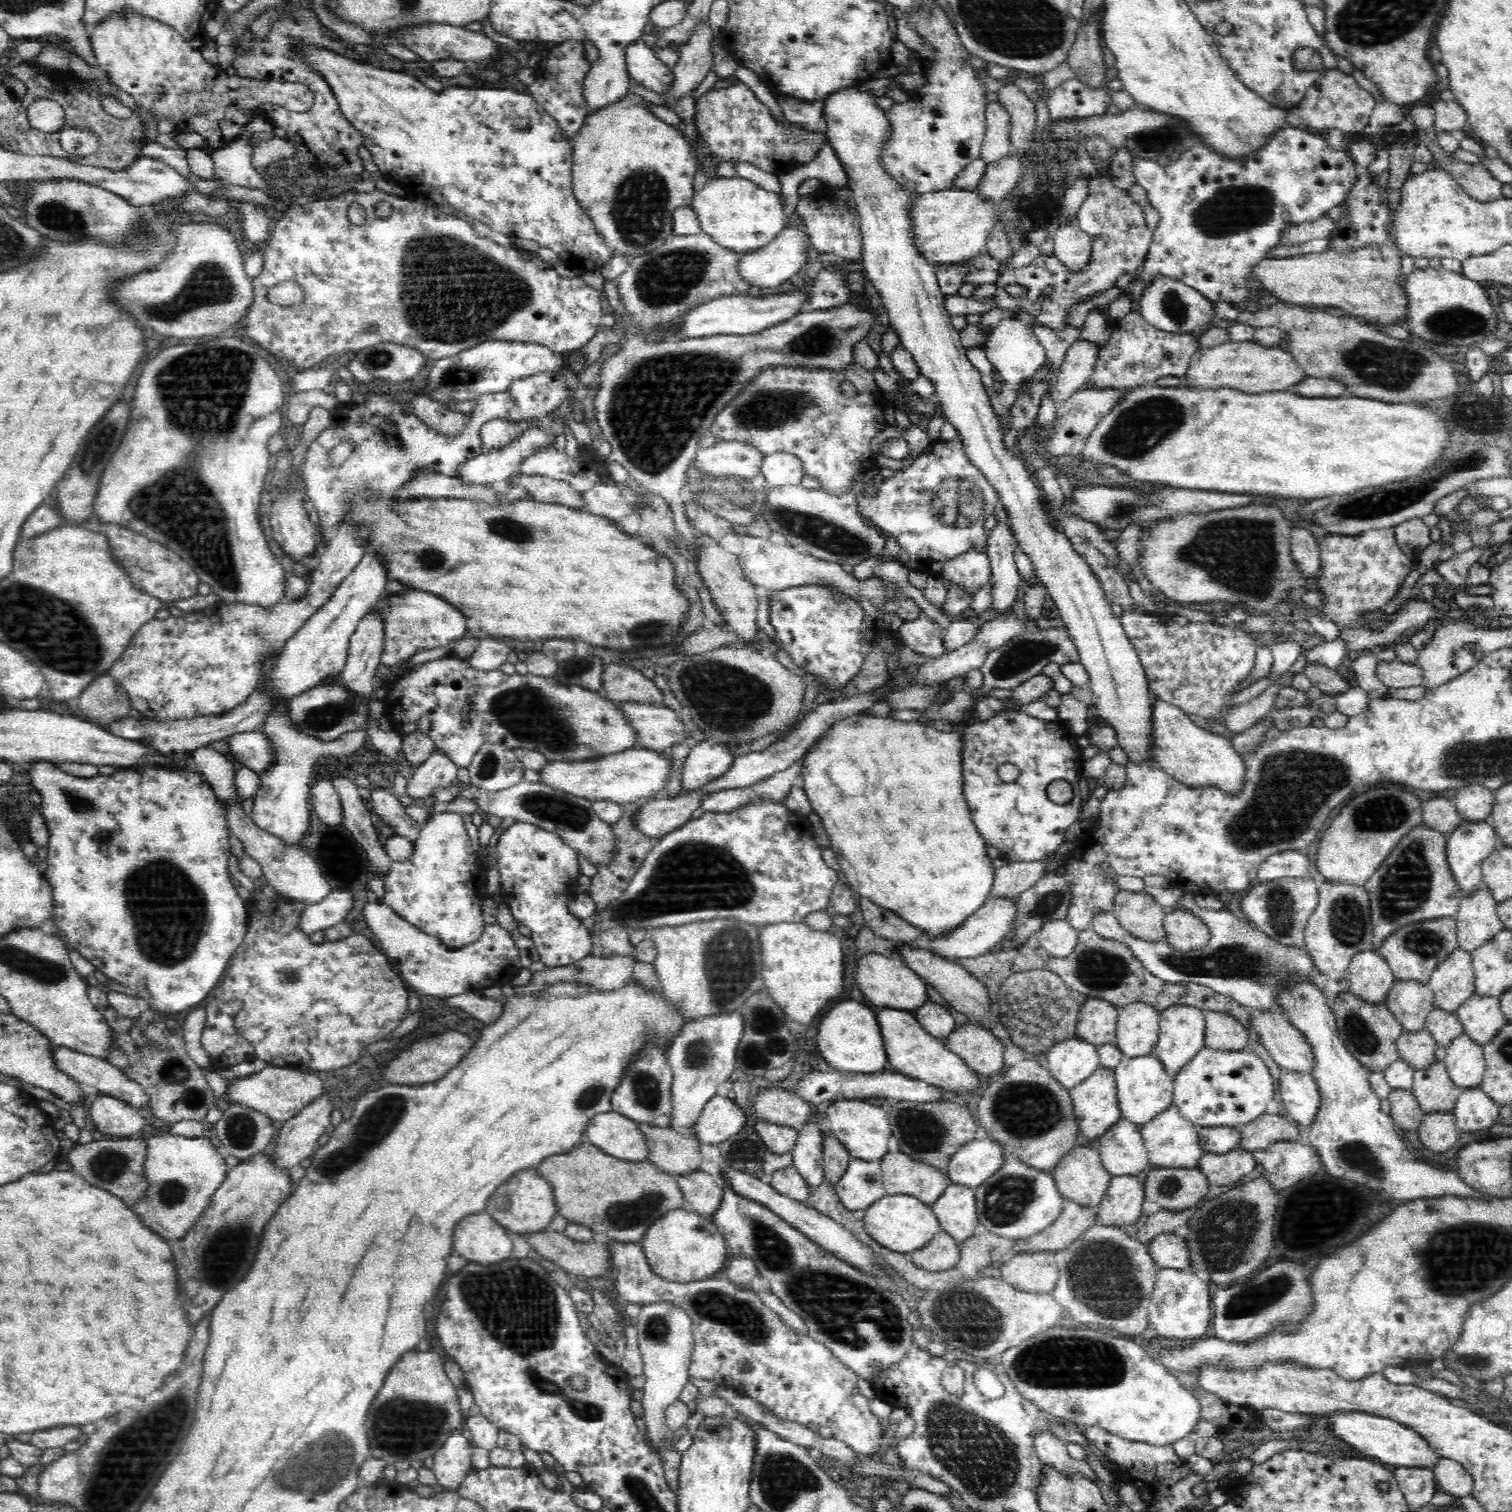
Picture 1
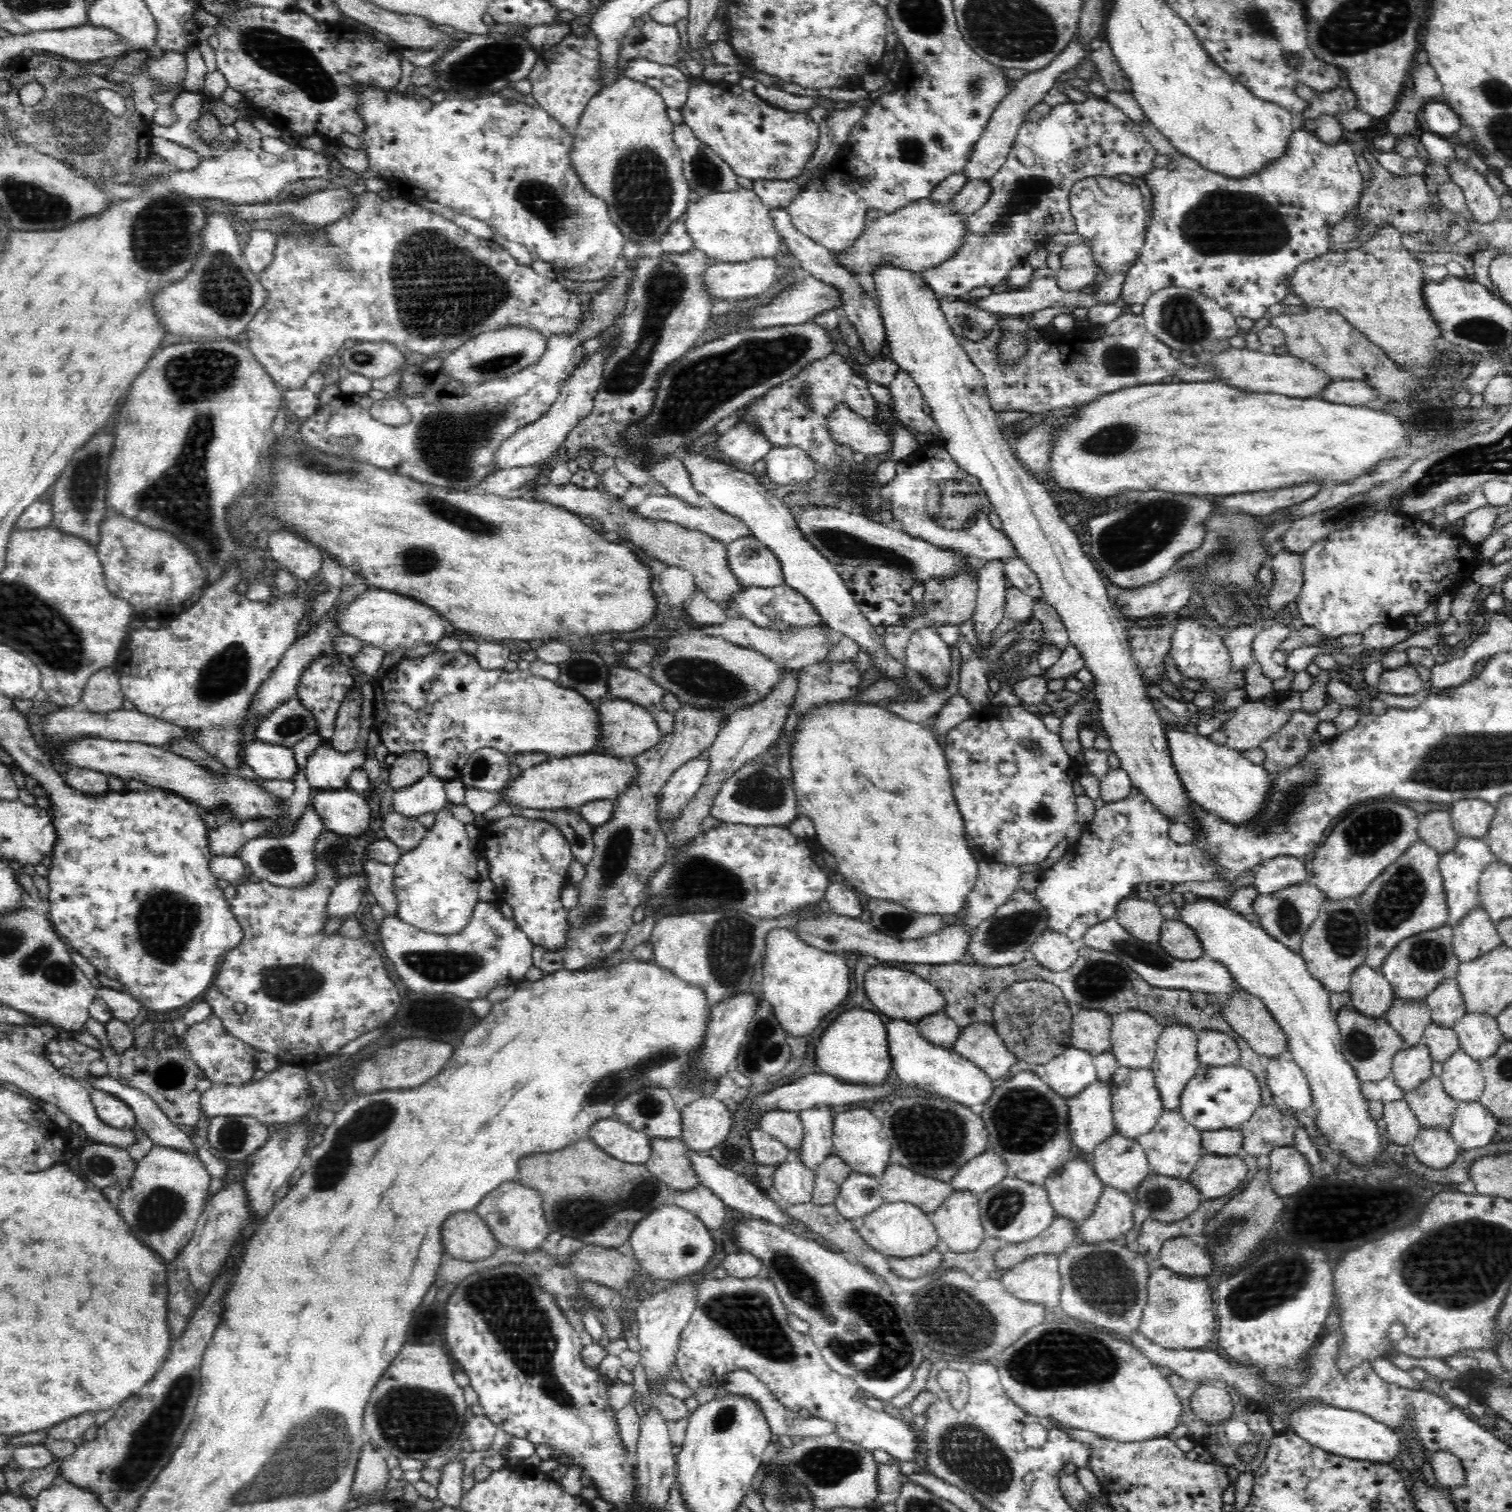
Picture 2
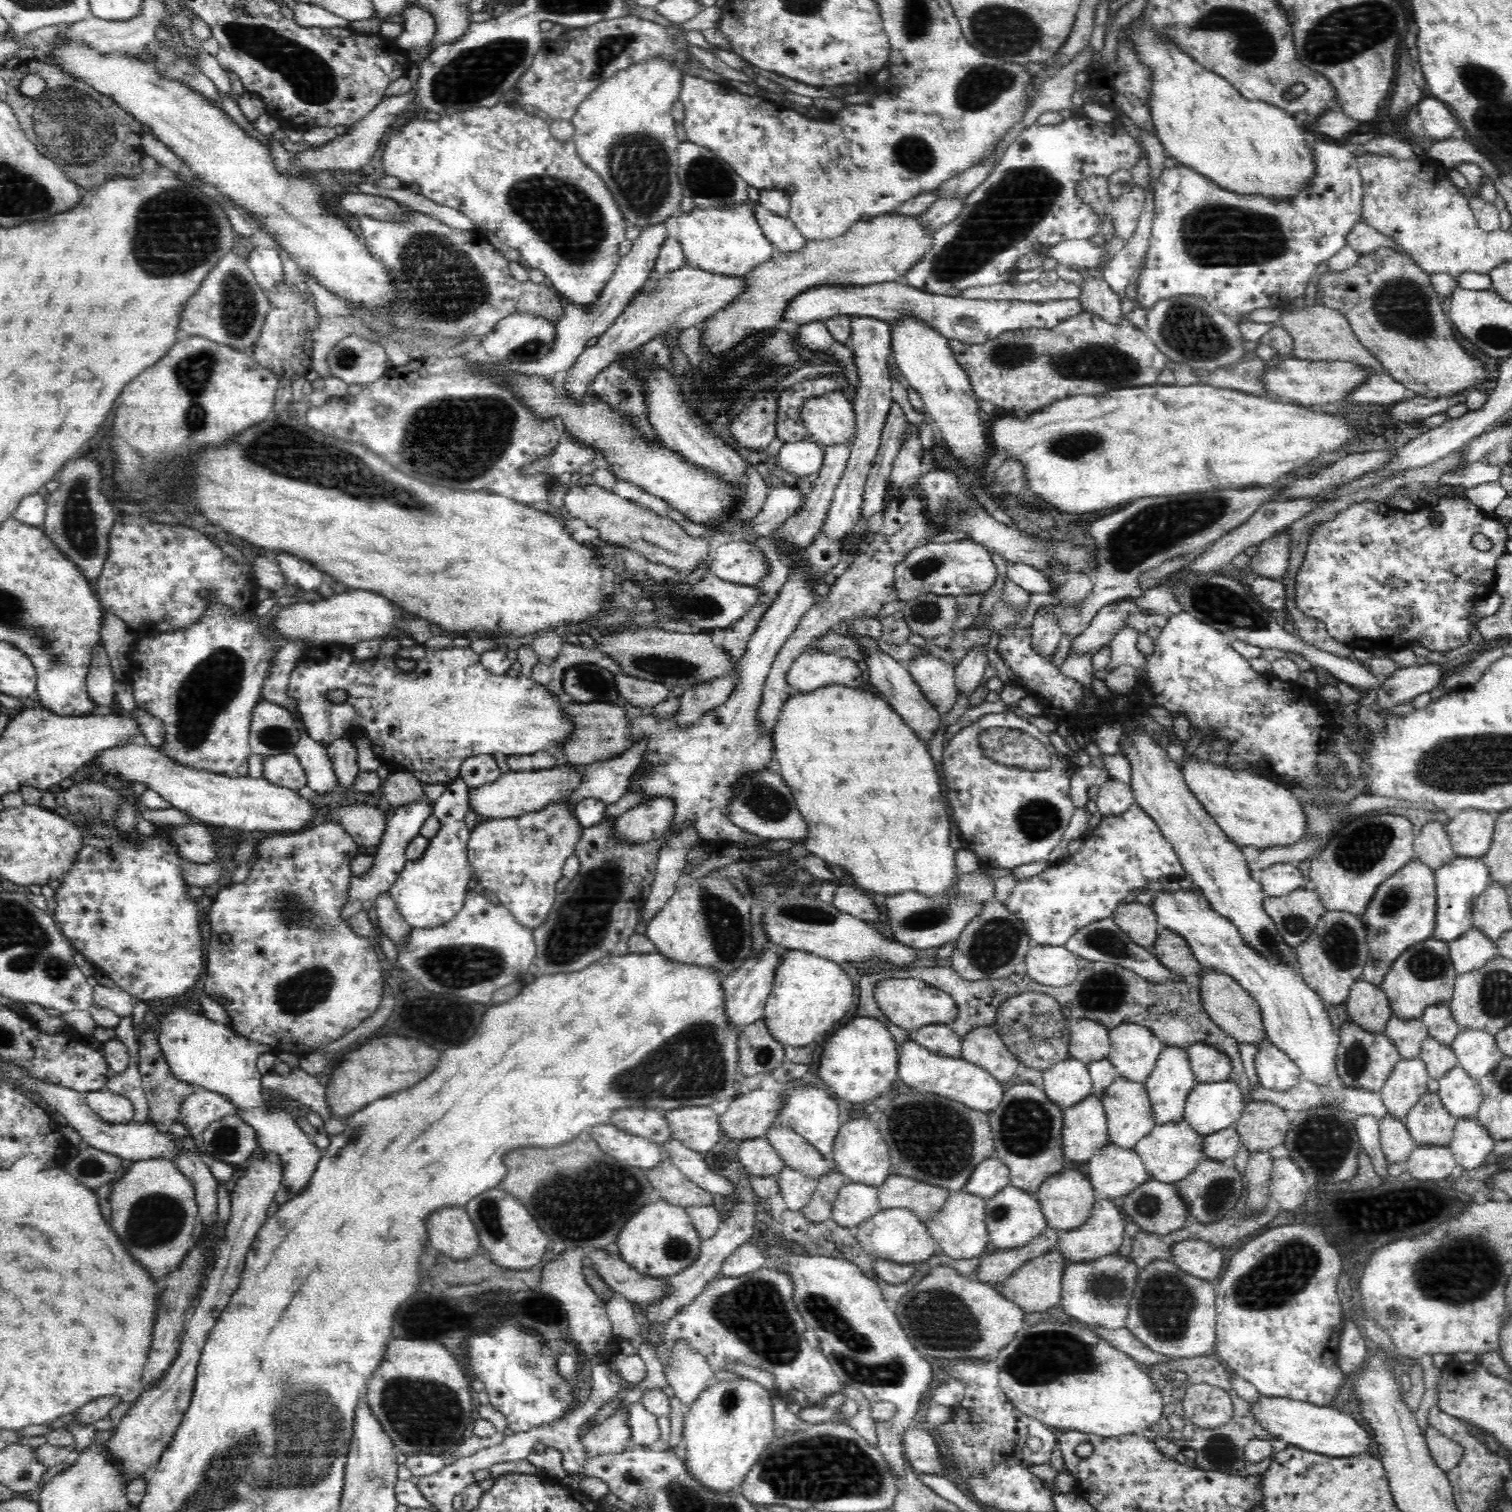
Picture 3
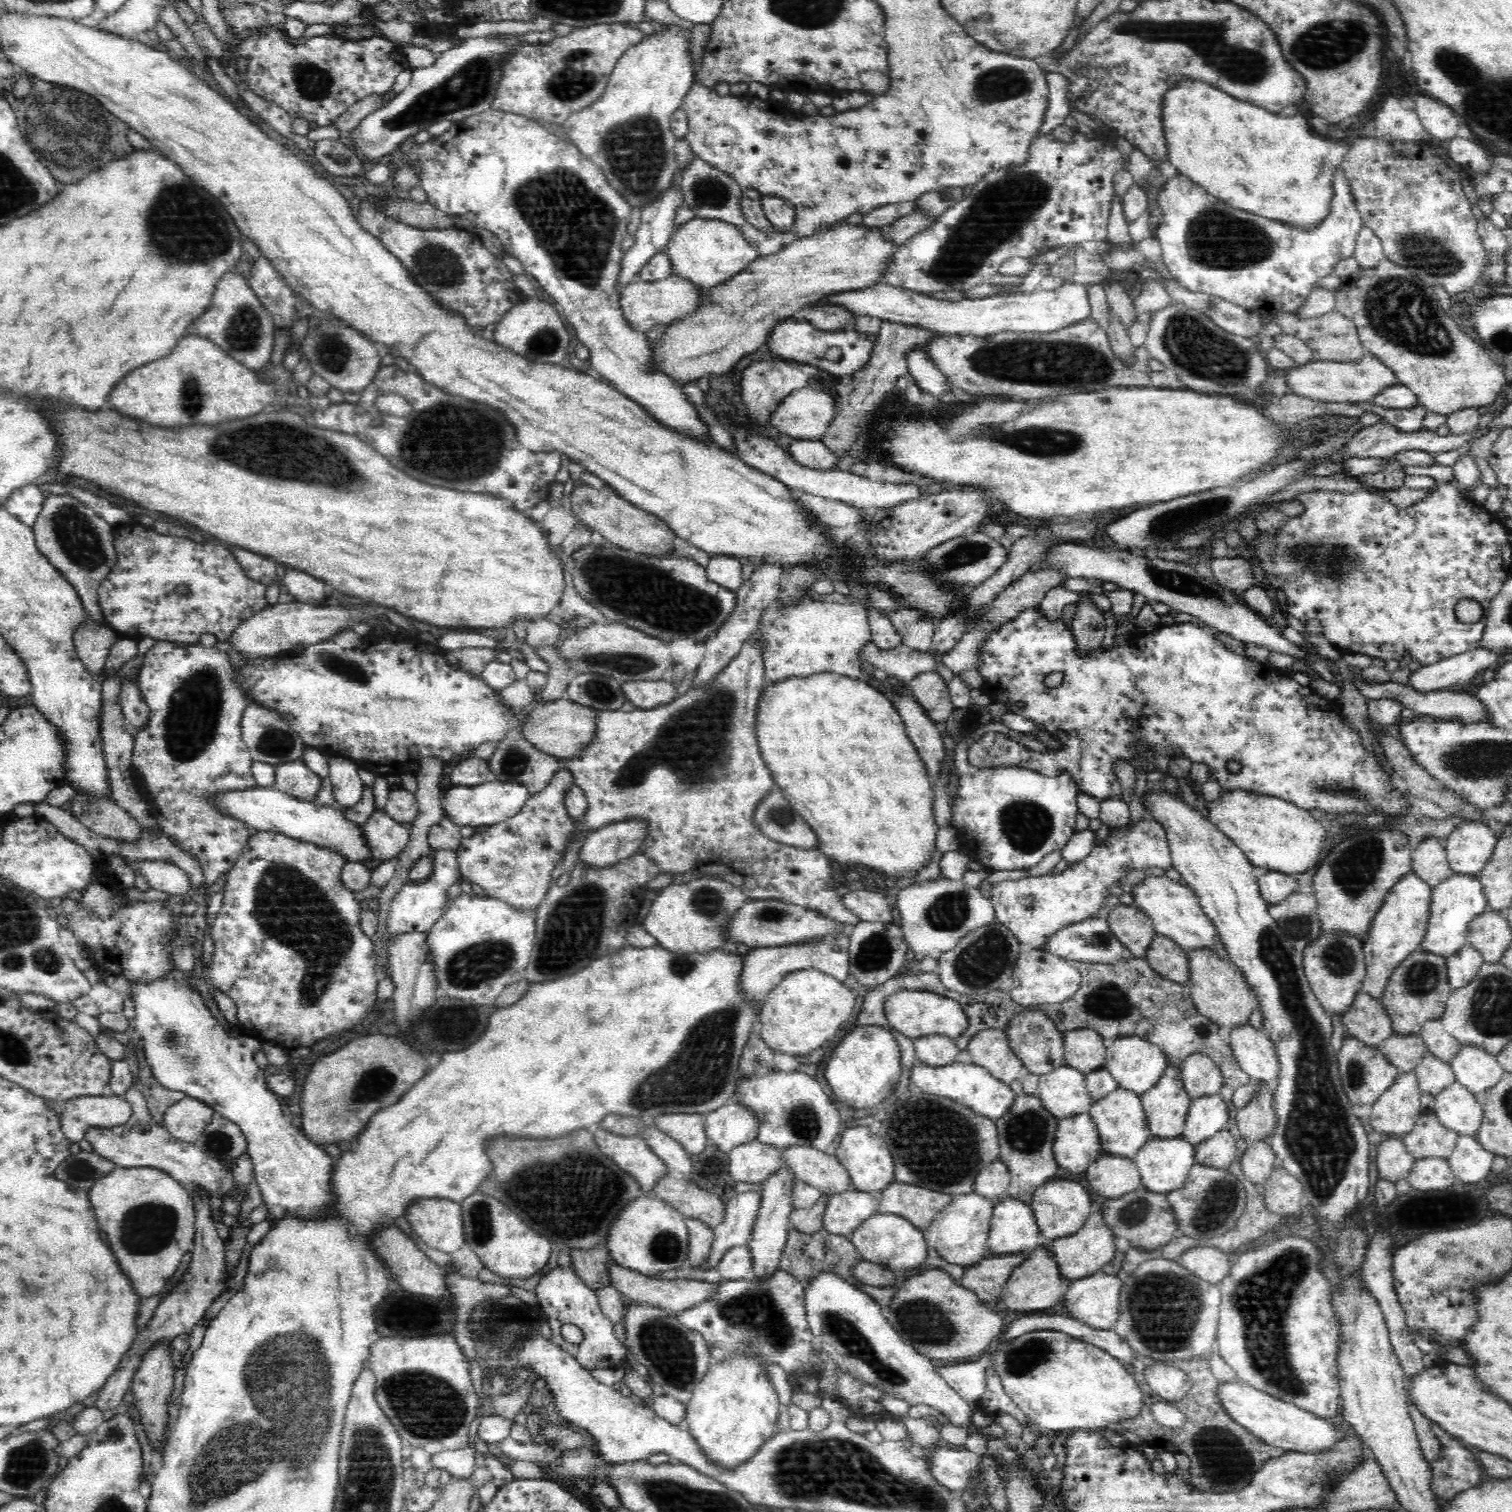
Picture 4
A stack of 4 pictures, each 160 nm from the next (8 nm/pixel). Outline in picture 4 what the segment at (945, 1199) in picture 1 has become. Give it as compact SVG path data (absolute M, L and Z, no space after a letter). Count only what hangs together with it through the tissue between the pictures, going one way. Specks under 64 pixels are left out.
M978 1193L954 1195L948 1207L923 1231L927 1246L934 1248L947 1263L968 1268L989 1255L986 1240L996 1201Z

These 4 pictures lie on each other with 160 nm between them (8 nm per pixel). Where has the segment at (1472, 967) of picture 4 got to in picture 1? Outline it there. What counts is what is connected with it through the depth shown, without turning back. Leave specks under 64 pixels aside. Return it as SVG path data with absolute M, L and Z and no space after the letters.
M1486 886L1468 898L1464 896L1454 916L1458 946L1462 950L1472 952L1500 934L1504 927L1497 907Z

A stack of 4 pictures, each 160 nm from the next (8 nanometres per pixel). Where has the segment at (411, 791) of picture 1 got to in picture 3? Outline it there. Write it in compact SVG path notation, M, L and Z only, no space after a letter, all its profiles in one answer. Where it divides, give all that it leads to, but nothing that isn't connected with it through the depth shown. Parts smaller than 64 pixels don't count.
M422 797L416 803L402 806L402 808L392 808L388 814L386 828L378 844L372 868L364 876L353 876L350 881L348 890L350 902L362 903L365 900L374 902L380 894L390 890L390 887L398 880L400 872L405 868L407 861L405 855L406 847L409 846L414 838L420 835L422 825L433 815L433 810L433 803L427 797Z

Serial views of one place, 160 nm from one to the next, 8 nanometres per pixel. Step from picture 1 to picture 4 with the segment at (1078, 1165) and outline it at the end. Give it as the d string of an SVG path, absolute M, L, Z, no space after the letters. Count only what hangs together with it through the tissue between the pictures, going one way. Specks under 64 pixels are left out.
M1055 1179L1041 1184L1031 1200L1031 1212L1038 1223L1039 1234L1045 1242L1078 1232L1090 1217L1090 1194L1082 1184L1069 1179Z

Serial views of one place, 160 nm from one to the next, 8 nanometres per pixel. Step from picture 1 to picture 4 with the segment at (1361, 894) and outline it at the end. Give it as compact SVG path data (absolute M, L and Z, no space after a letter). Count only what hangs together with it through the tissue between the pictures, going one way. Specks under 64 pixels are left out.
M1330 932L1320 935L1303 950L1303 969L1306 980L1319 1003L1330 1015L1344 1014L1353 1003L1354 997L1361 992L1367 971L1362 946L1362 940L1340 932Z

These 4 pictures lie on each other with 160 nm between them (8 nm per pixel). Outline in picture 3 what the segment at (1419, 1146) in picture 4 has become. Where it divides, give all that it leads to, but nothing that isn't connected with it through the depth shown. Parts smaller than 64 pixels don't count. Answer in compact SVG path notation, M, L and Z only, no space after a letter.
M1439 1095L1422 1096L1421 1102L1408 1112L1404 1122L1417 1146L1449 1146L1457 1119L1447 1114Z

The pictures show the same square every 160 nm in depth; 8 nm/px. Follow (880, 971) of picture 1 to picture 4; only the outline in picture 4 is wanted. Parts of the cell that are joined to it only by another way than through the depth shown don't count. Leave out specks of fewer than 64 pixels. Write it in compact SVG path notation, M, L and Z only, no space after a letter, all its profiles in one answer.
M896 991L885 998L883 1005L890 1026L912 1040L926 1035L942 1035L956 1039L969 1028L969 1017L958 1002L928 991Z

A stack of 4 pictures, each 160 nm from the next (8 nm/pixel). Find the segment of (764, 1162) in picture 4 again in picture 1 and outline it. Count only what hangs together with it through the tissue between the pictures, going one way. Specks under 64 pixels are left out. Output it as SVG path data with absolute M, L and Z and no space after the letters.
M754 1119L754 1123L755 1132L759 1135L759 1139L763 1141L764 1147L772 1155L782 1156L793 1151L800 1131L793 1130L790 1127L778 1126L774 1123L763 1122L760 1119Z

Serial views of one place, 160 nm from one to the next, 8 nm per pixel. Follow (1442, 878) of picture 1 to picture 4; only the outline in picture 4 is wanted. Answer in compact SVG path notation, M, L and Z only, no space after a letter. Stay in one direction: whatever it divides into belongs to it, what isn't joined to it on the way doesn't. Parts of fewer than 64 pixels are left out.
M1410 872L1390 890L1380 911L1374 915L1368 936L1362 941L1367 971L1361 991L1366 992L1371 998L1380 999L1393 970L1405 958L1420 949L1430 918L1432 890L1433 888L1422 882L1416 873Z

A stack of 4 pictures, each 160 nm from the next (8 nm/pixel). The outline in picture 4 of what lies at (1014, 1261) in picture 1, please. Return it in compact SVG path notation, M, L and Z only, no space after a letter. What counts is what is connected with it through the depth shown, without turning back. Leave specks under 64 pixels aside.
M1038 1246L1011 1272L1001 1294L1000 1306L1006 1311L1026 1311L1032 1314L1034 1310L1061 1304L1062 1296L1062 1276L1059 1274L1058 1261L1051 1251L1046 1251L1044 1246Z

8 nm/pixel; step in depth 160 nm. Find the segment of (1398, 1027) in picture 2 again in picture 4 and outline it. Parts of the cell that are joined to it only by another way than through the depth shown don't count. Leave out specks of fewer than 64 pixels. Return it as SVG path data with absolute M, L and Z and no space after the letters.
M1394 1032L1376 1050L1380 1050L1386 1062L1400 1074L1414 1071L1427 1053L1420 1034L1402 1036Z

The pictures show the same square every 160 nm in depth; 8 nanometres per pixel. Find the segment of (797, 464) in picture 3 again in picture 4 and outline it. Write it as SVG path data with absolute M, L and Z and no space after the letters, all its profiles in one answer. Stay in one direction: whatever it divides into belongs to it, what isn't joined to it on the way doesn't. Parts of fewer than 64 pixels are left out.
M797 439L788 447L789 455L802 466L814 470L828 470L840 463L840 458L819 440Z

